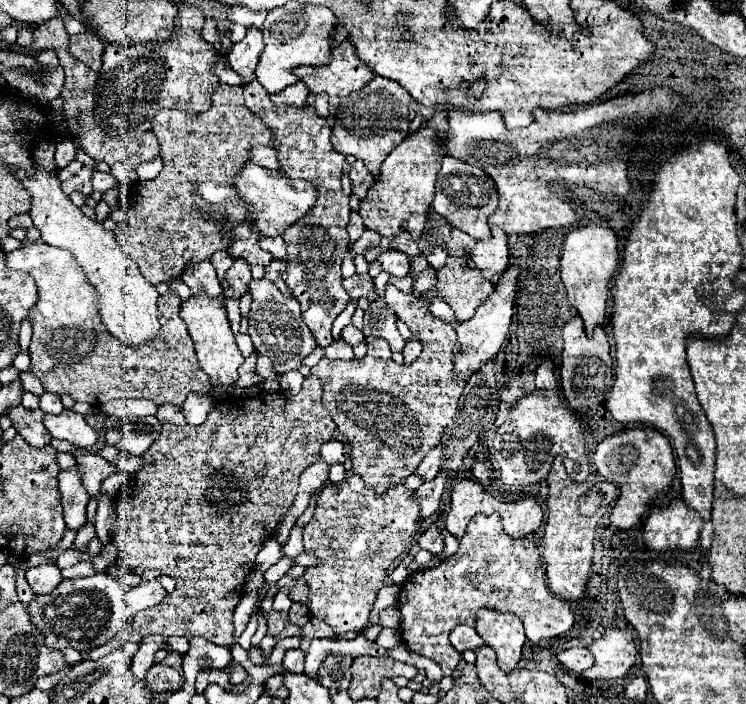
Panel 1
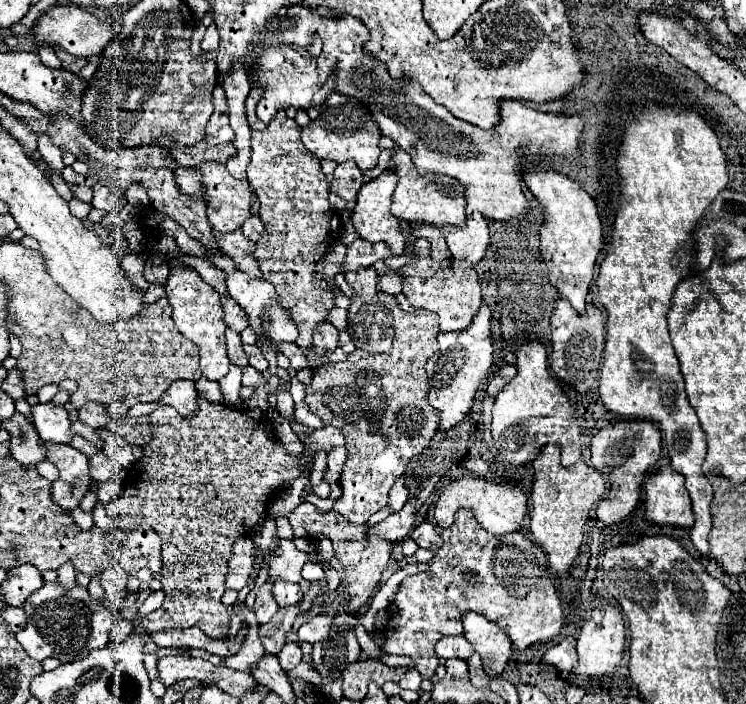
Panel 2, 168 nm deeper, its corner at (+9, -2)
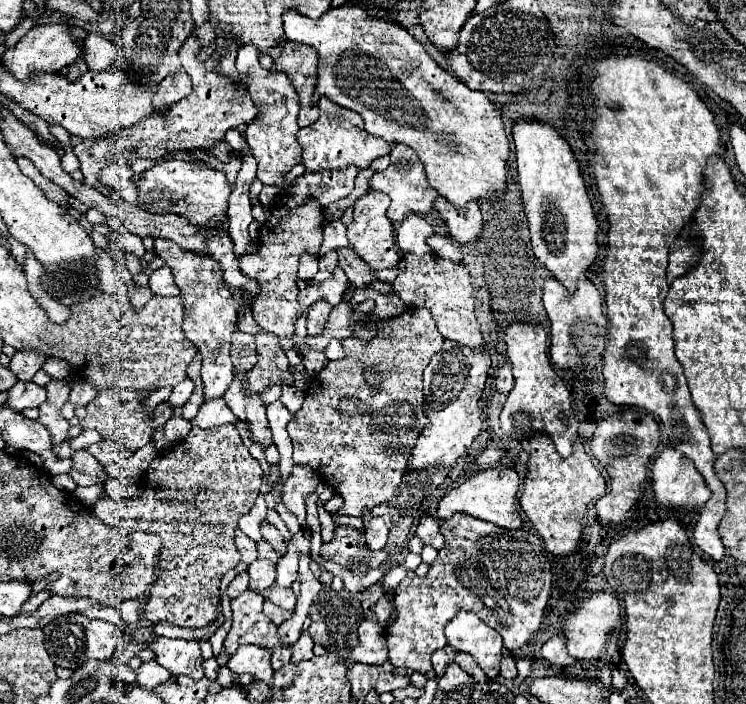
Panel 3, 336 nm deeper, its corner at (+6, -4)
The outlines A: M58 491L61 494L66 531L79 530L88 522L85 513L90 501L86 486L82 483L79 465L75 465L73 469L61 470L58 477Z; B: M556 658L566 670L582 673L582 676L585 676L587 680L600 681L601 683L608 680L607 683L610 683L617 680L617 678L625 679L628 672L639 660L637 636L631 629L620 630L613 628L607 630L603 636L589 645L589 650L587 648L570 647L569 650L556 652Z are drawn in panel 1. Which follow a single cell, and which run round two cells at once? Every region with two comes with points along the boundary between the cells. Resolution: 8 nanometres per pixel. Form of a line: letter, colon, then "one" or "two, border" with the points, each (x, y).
A: one
B: two, border (589, 650), (593, 657), (593, 663), (581, 672)

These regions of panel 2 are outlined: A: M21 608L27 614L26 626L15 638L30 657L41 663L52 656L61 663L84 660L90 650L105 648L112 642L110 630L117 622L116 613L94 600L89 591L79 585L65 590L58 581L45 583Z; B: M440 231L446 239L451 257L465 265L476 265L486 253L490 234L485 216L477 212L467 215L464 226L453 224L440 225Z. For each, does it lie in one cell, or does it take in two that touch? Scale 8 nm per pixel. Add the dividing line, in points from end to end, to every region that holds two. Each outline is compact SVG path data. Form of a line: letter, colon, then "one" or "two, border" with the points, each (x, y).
A: one
B: one

